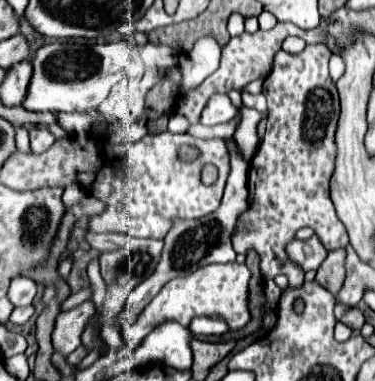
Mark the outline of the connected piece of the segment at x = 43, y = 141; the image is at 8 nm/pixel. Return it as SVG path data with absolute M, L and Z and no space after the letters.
M29 129L29 137L31 137L31 149L35 155L45 153L55 143L53 133L47 129Z

